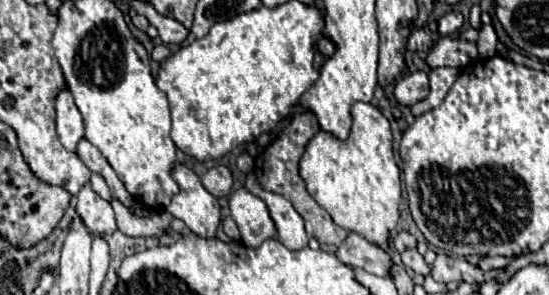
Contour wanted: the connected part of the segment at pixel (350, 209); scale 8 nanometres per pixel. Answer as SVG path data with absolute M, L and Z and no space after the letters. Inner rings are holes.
M355 102L351 114L353 128L349 138L341 142L327 132L317 132L301 158L299 172L309 194L331 214L337 226L387 250L389 234L399 222L401 200L401 172L393 158L389 120L373 104L365 102Z

